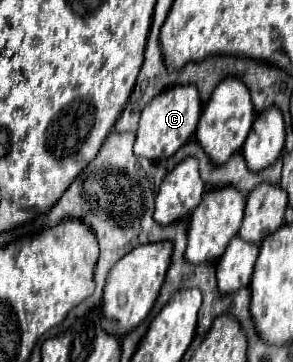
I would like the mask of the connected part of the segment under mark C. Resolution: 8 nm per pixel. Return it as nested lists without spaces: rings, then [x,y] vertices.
[[[175,85],[155,97],[141,113],[137,139],[135,139],[135,155],[145,159],[163,159],[171,157],[181,145],[185,145],[195,133],[197,121],[201,115],[201,99],[195,85]]]

